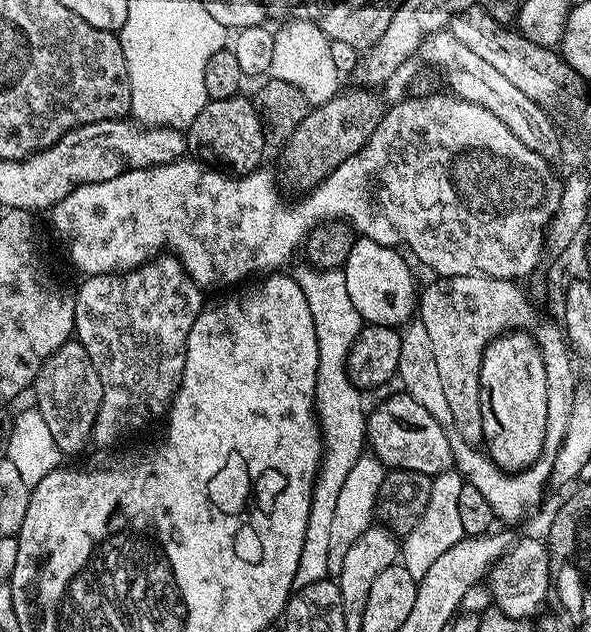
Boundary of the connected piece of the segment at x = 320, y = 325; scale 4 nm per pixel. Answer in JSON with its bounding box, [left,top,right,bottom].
[292,265,368,591]

